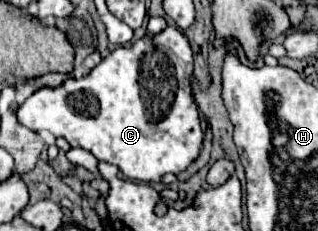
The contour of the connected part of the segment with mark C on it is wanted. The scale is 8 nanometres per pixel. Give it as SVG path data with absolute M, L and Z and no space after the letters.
M165 26L155 36L145 34L129 46L115 48L83 78L67 78L61 86L39 88L19 106L17 120L37 134L51 132L63 136L73 148L83 148L97 160L117 166L131 180L161 182L167 172L177 174L185 170L201 150L203 130L191 94L191 76L193 52L187 36L179 28Z

